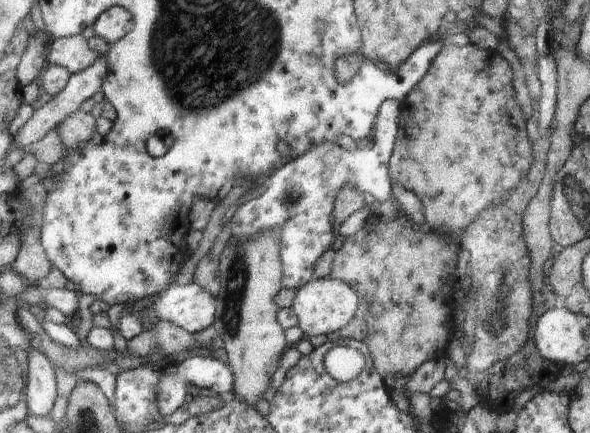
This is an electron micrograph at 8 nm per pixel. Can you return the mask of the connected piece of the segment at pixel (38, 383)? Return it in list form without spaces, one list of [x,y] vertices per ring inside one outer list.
[[[30,348],[29,388],[30,414],[42,417],[50,414],[56,399],[54,364],[37,348]]]

